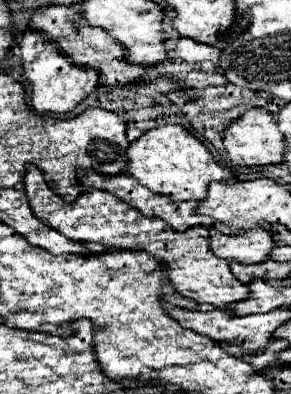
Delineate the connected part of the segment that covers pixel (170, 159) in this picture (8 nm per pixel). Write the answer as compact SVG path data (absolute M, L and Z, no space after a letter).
M163 125L157 129L151 129L143 133L137 141L129 145L127 151L127 171L145 187L149 187L153 193L171 197L173 201L203 201L207 195L209 181L217 181L215 173L209 171L221 171L211 169L209 159L205 151L193 151L191 145L203 145L199 139L195 139L191 133L187 133L181 125Z

